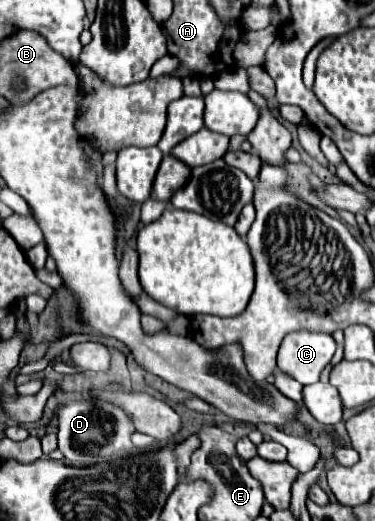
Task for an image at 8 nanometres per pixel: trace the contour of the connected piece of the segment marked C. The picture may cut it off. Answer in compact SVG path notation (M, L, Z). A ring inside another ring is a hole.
M293 332L287 334L277 352L277 366L301 384L319 380L321 370L335 354L335 340L323 332Z

